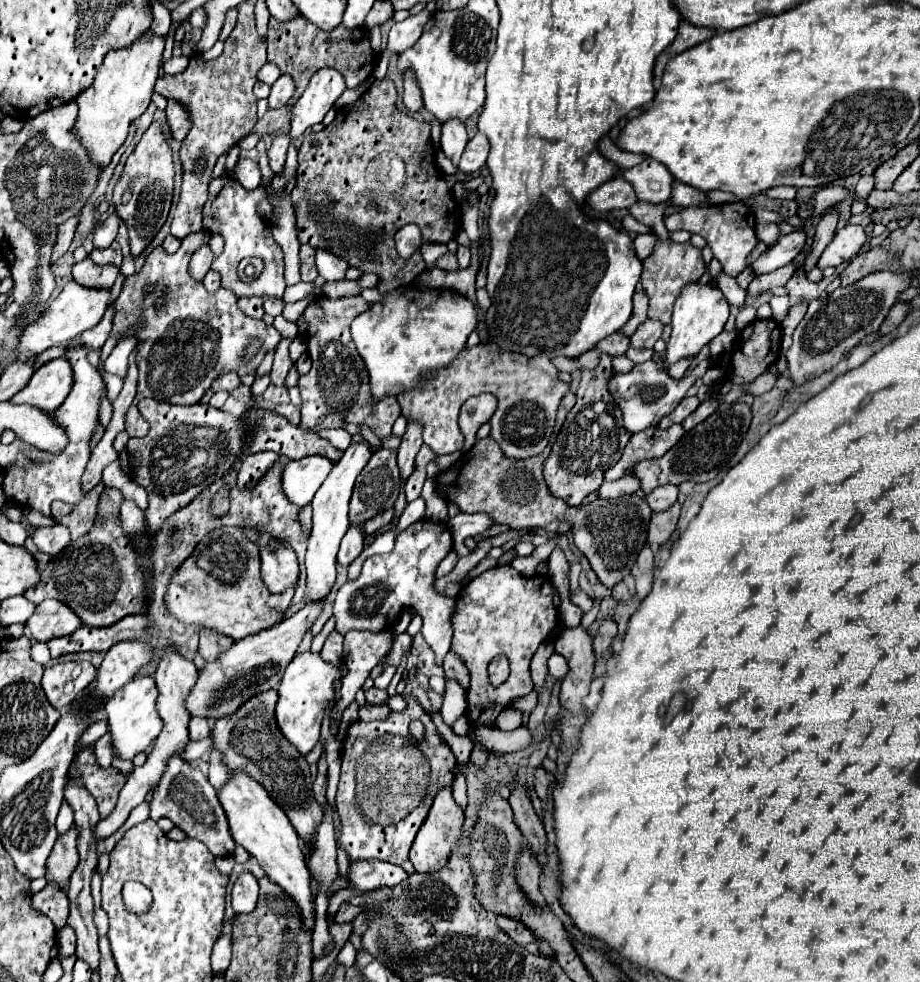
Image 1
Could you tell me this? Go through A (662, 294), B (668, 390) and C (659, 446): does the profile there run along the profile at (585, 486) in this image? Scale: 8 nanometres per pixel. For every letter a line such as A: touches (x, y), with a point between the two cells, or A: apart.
A: apart
B: touches (617, 405)
C: touches (618, 459)

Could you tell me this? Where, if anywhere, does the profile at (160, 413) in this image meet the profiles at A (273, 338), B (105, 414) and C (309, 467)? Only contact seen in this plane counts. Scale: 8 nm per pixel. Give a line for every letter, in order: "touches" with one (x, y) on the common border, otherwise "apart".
A: touches (157, 399)
B: apart
C: touches (313, 454)

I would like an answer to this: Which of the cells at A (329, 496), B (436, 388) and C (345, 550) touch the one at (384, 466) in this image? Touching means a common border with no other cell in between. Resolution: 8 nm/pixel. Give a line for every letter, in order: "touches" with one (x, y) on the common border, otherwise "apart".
A: touches (353, 488)
B: apart
C: touches (356, 525)

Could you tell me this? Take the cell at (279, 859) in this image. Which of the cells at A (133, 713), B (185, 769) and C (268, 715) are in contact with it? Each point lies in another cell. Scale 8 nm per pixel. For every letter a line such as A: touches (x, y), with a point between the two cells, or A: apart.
A: apart
B: touches (226, 818)
C: touches (274, 802)

